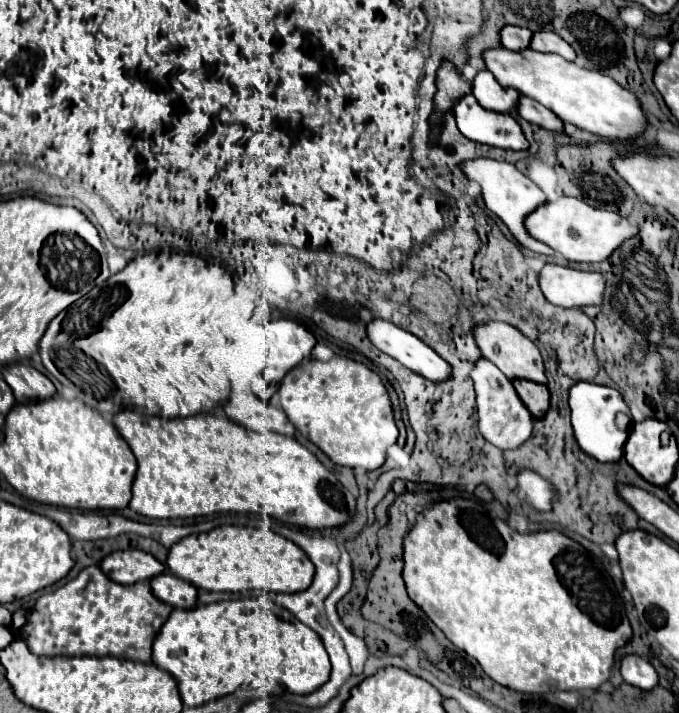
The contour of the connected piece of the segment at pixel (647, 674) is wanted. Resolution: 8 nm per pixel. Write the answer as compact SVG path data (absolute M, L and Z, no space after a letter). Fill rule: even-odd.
M626 655L622 659L620 673L626 683L630 683L642 691L650 691L658 685L656 669L652 667L652 663L648 659L642 659L638 655Z

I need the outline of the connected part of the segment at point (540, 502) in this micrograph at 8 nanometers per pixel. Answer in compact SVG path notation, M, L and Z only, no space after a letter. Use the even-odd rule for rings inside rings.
M530 469L520 471L516 477L514 491L524 493L532 509L542 511L542 513L552 511L552 501L556 499L556 491L552 489L552 483L544 479L542 475L538 475L536 471L530 471Z

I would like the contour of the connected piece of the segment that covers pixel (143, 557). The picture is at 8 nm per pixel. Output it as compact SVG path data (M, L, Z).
M138 549L116 551L116 553L108 555L100 567L108 577L112 577L112 581L116 581L120 585L150 581L152 577L160 575L166 569L150 553L144 553Z

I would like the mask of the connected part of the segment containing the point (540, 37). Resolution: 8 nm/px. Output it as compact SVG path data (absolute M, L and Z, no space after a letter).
M536 31L532 35L530 47L536 49L536 51L544 51L544 53L558 53L560 57L564 57L568 61L576 59L574 49L560 35L556 35L554 31Z

